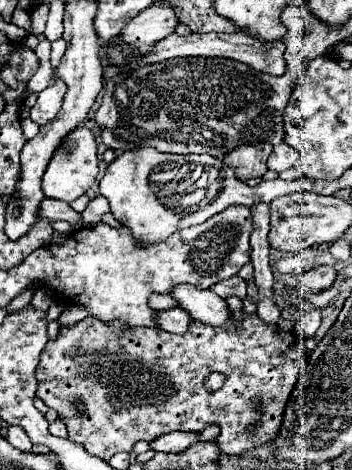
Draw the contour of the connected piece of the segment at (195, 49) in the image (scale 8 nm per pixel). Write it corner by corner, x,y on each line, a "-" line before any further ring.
234,32
234,34
190,34
190,36
178,36
172,34
168,36
168,40
164,38
162,42
158,42
154,46
154,50
146,56
142,56
144,62
164,62
170,58
184,58
184,56
222,56
222,58
230,58
230,60
238,60
258,72
268,72
268,74
284,74
286,70
286,62
284,62
284,44
280,40
276,40
270,46
262,46
262,42
250,38
244,32

